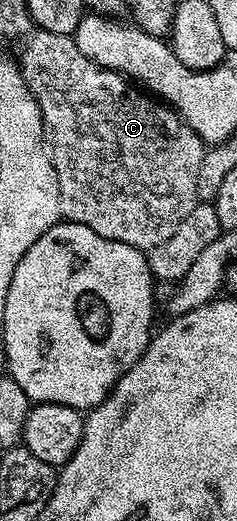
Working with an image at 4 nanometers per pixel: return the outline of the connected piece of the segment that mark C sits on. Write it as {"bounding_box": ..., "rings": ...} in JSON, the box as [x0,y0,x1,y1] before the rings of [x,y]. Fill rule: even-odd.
{"bounding_box":[17,30,205,250],"rings":[[[35,30],[22,41],[22,44],[23,53],[17,56],[19,72],[23,75],[25,86],[29,86],[33,98],[39,103],[43,119],[43,142],[47,145],[48,152],[51,153],[53,170],[57,174],[62,219],[73,224],[89,226],[89,230],[101,234],[101,238],[125,242],[134,248],[150,250],[161,246],[165,242],[165,238],[169,238],[177,230],[177,226],[181,226],[181,222],[185,222],[189,210],[193,210],[199,200],[197,174],[201,171],[201,158],[205,151],[202,138],[183,121],[182,116],[174,108],[152,98],[146,91],[139,90],[139,93],[135,93],[136,89],[133,87],[132,81],[122,72],[102,68],[89,58],[85,58],[85,54],[81,54],[81,50],[77,50],[72,37],[53,34],[46,30]]]}

